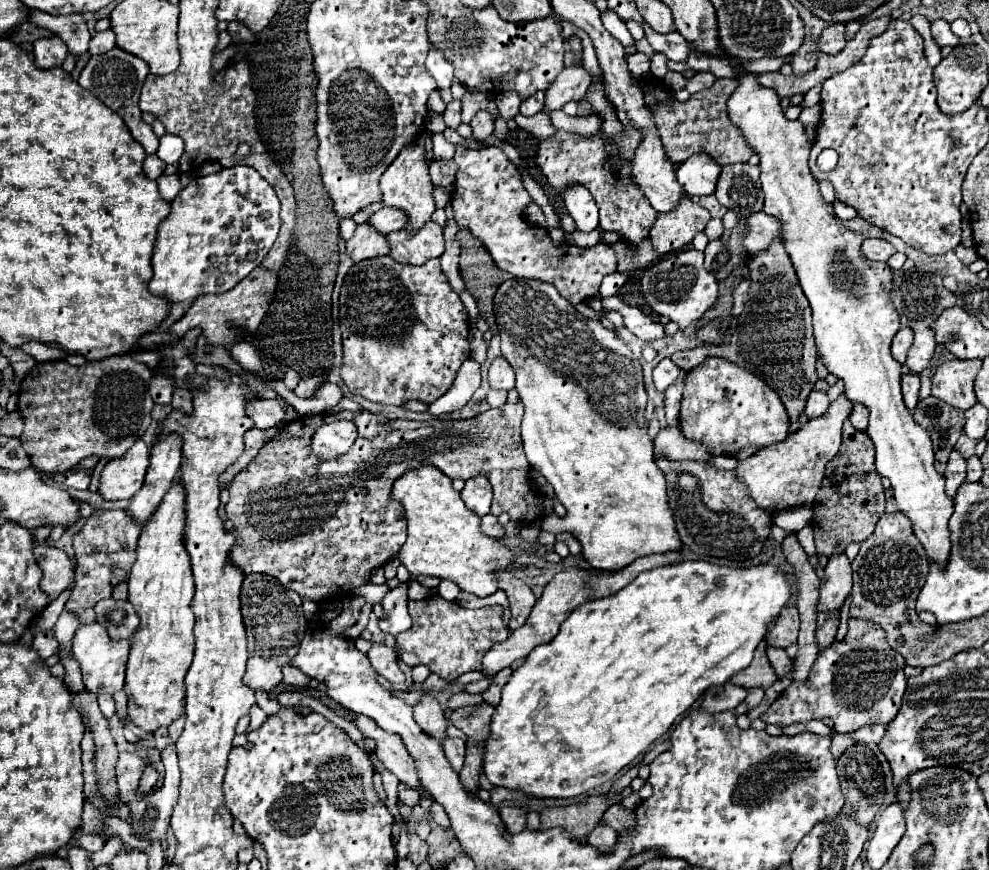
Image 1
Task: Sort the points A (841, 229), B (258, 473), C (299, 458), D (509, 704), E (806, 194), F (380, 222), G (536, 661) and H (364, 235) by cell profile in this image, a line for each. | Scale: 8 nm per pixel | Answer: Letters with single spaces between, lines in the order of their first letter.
A E
B C
D G
F
H

